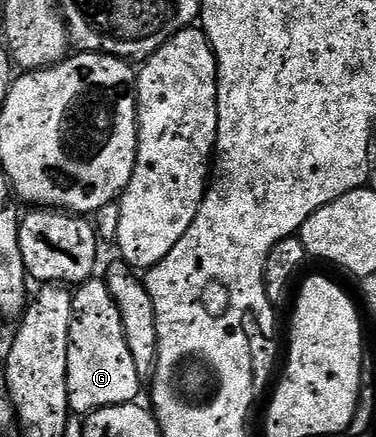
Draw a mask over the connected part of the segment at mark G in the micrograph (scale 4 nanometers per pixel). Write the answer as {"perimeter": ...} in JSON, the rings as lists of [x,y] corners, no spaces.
{"perimeter":[[[93,277],[77,286],[72,304],[70,349],[66,357],[69,412],[87,417],[103,407],[137,402],[141,398],[142,377],[138,373],[138,365],[134,365],[130,345],[126,343],[122,313],[118,313],[118,305],[114,305],[114,297],[110,297],[110,289],[103,278]]]}

